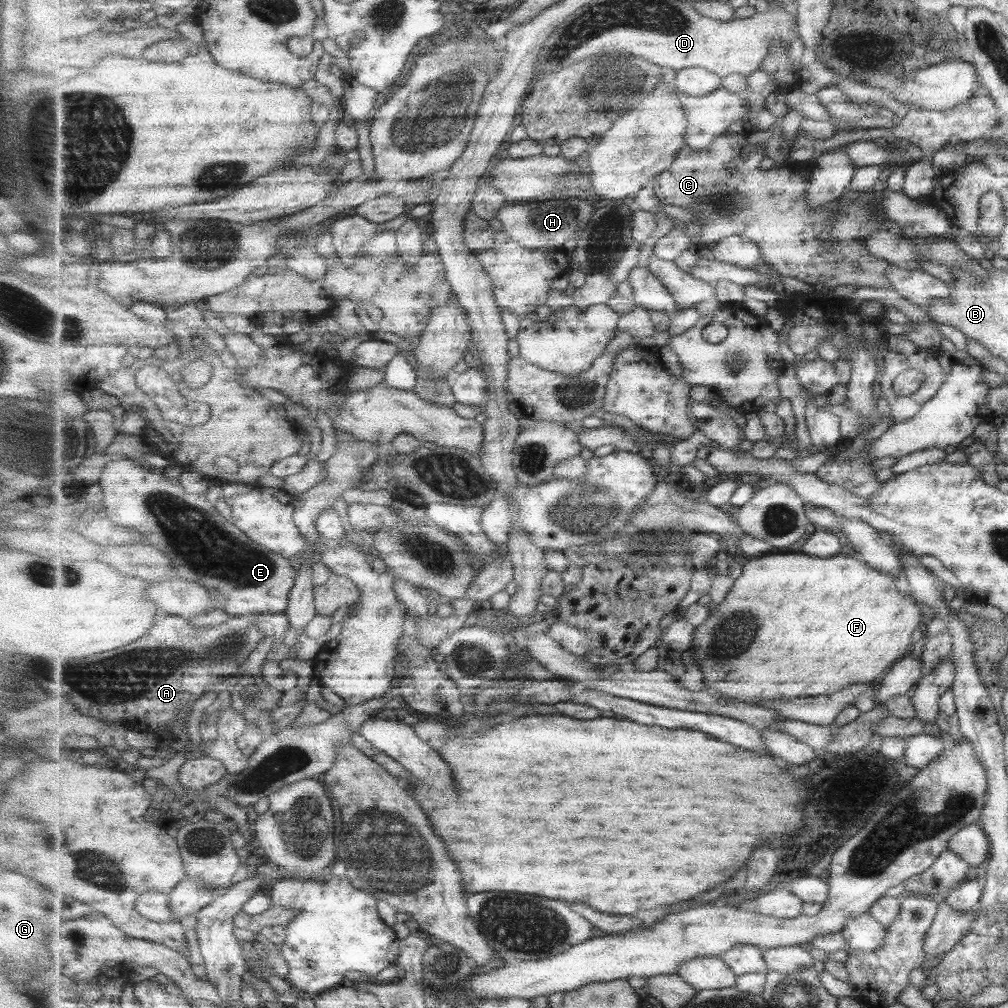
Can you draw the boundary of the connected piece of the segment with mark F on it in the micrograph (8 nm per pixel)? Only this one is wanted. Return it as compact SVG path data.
M786 552L764 554L759 557L743 559L743 568L740 577L732 584L726 597L711 611L707 618L695 629L691 645L695 662L703 670L705 686L710 692L719 692L727 698L737 698L741 702L771 702L771 700L791 700L799 696L823 696L839 692L843 688L854 684L869 684L877 680L883 672L887 672L898 660L901 660L911 646L911 636L917 628L924 628L929 614L924 606L915 602L902 587L898 586L896 578L890 574L883 574L860 558L849 556L835 556L833 558L815 558L803 552Z

